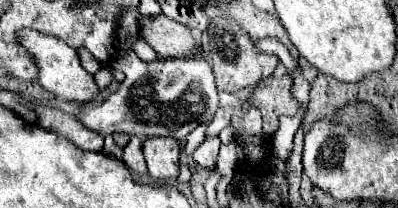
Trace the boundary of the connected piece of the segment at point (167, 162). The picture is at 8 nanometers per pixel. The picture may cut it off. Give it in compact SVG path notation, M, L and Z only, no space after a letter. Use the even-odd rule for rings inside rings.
M148 137L142 143L142 151L148 171L156 181L178 177L180 143L174 137Z

